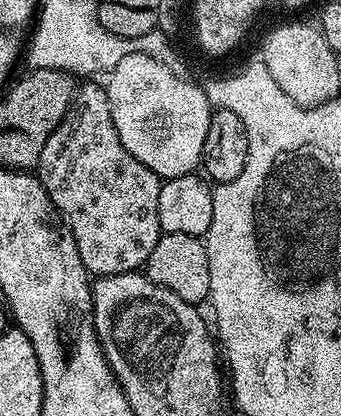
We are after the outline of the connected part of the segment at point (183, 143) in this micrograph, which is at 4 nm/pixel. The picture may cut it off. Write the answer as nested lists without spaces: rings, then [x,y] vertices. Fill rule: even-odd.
[[[140,53],[126,54],[106,76],[110,118],[114,118],[114,130],[118,130],[122,146],[164,180],[193,175],[201,167],[206,130],[210,130],[214,111],[203,87],[184,79],[171,73],[164,62]]]

